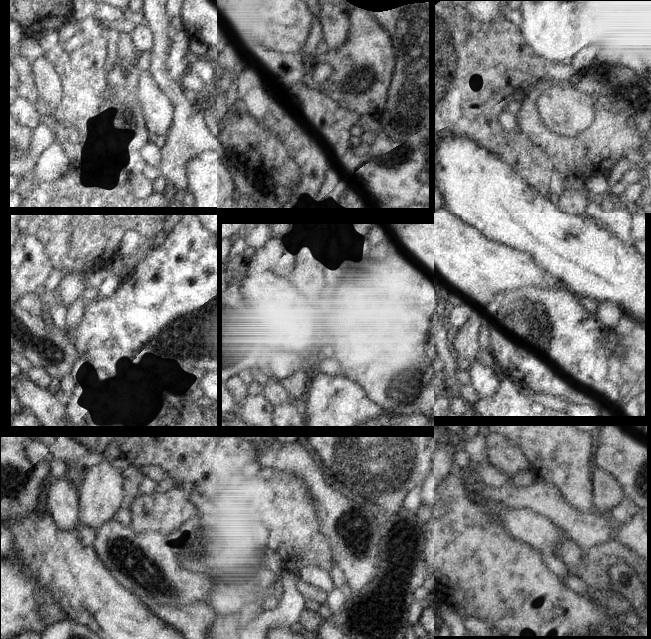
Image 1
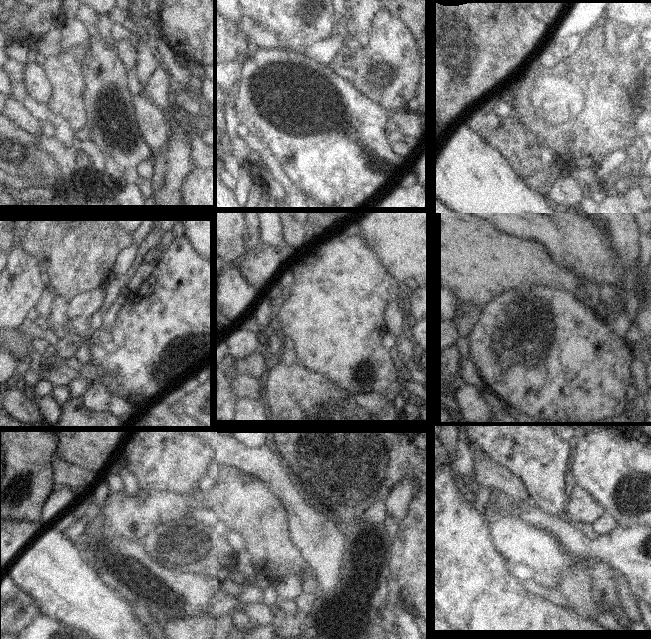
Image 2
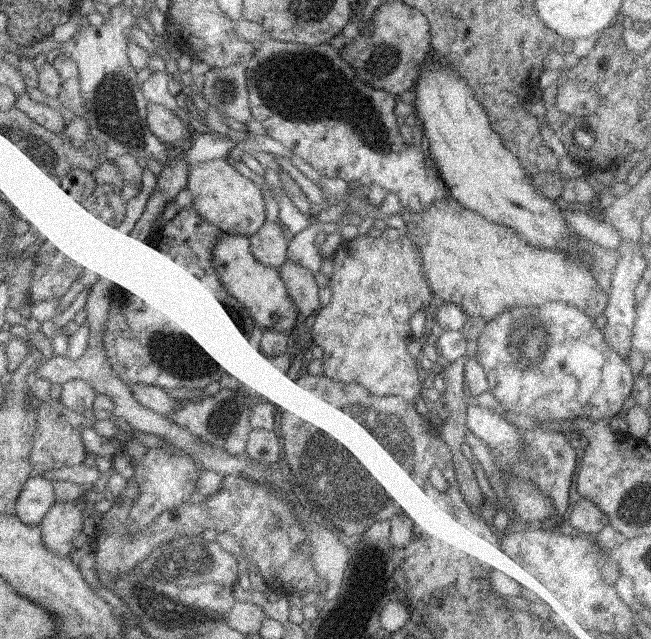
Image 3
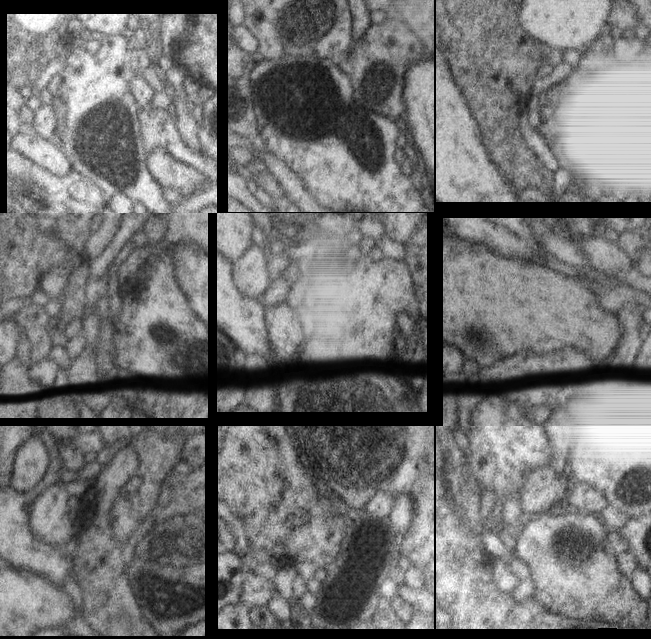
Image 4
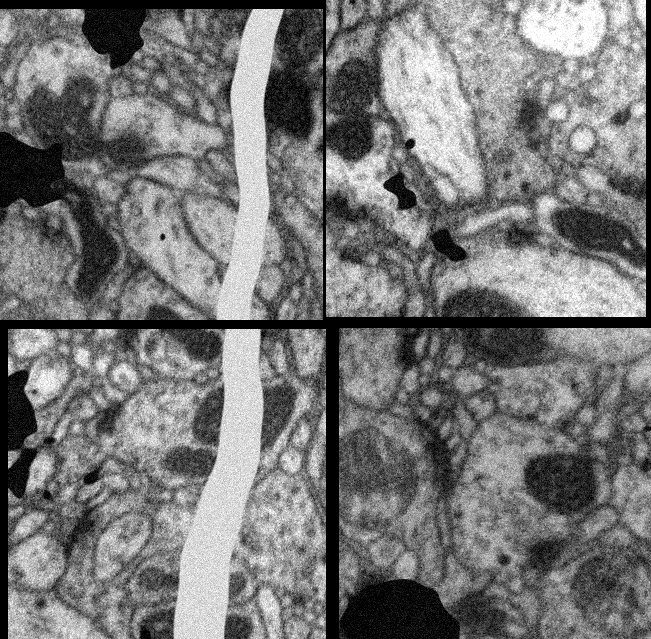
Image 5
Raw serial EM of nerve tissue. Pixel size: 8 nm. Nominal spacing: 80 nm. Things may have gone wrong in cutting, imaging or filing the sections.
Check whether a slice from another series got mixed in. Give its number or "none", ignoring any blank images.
none

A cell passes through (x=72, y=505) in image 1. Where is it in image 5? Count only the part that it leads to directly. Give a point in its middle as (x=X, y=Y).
(x=42, y=466)

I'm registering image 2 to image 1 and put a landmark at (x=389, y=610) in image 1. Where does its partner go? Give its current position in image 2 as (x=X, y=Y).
(x=361, y=613)

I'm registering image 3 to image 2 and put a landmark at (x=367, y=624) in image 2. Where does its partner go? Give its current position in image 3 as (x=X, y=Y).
(x=373, y=633)

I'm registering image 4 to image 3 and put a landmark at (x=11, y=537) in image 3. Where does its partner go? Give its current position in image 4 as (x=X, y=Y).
(x=7, y=510)

